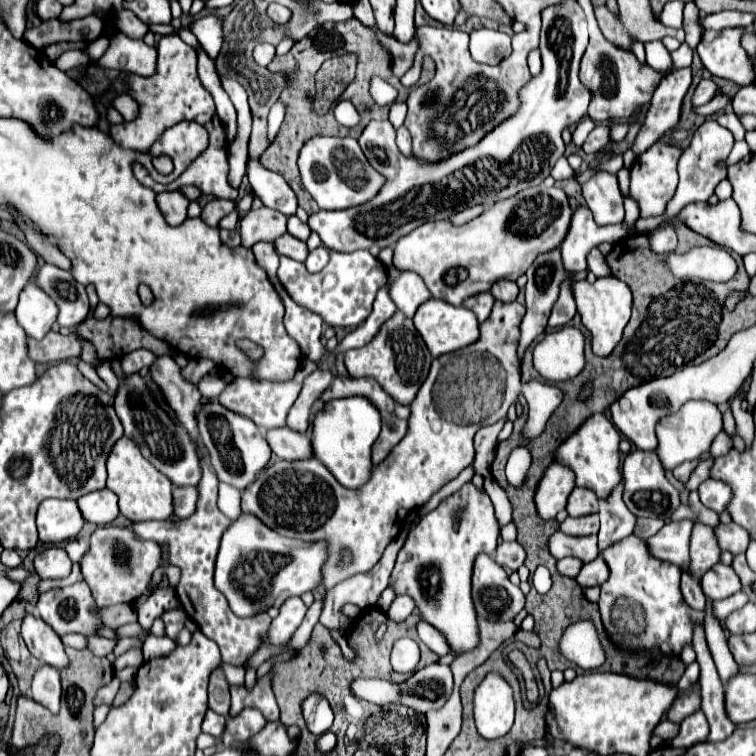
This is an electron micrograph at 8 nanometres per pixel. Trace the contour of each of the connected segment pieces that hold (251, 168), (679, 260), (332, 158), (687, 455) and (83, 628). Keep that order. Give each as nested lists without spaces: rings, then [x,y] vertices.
[[[247,158],[247,178],[253,192],[267,208],[273,208],[285,216],[293,216],[297,212],[297,198],[289,184],[277,172],[267,170],[259,158]]]
[[[701,246],[687,254],[669,254],[665,264],[675,278],[695,282],[727,282],[737,272],[731,254],[719,246]]]
[[[313,136],[299,152],[299,172],[303,188],[313,196],[321,210],[345,210],[369,202],[383,186],[383,176],[371,168],[355,138]]]
[[[691,400],[687,404],[683,404],[677,412],[661,418],[655,426],[657,432],[657,448],[655,454],[659,456],[659,462],[663,464],[663,468],[673,470],[675,466],[679,466],[685,460],[695,460],[699,458],[703,452],[709,450],[713,438],[723,430],[723,422],[721,422],[721,412],[715,404],[711,402],[703,402],[703,400]]]
[[[79,580],[65,588],[53,588],[39,596],[37,602],[39,616],[59,634],[95,634],[103,622],[97,614],[99,606],[85,584],[85,580]]]

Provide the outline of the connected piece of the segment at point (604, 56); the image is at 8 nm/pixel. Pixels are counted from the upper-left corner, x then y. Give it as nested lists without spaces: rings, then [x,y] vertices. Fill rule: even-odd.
[[[591,22],[591,42],[581,58],[581,70],[579,70],[579,78],[581,82],[587,86],[587,90],[591,92],[591,104],[587,110],[587,116],[593,122],[607,122],[611,118],[629,118],[633,114],[633,110],[641,104],[651,102],[655,88],[659,86],[659,82],[669,74],[675,72],[679,68],[690,67],[693,59],[693,50],[689,46],[681,46],[675,52],[671,52],[671,60],[673,66],[667,72],[657,72],[647,64],[641,64],[635,54],[631,50],[623,50],[615,44],[611,44],[599,30],[597,24]]]

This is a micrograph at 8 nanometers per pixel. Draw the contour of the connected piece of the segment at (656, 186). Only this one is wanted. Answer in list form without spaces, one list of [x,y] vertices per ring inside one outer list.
[[[665,140],[655,142],[649,150],[645,150],[641,156],[631,166],[631,192],[629,196],[639,204],[639,214],[641,218],[649,216],[661,216],[665,212],[667,202],[675,194],[675,184],[677,184],[677,160],[679,160],[681,148],[675,144],[669,144]]]

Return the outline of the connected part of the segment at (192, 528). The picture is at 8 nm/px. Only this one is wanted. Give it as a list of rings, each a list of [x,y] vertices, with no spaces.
[[[199,452],[199,460],[201,460],[203,474],[197,484],[199,500],[197,500],[195,514],[185,520],[177,520],[177,522],[171,522],[171,520],[137,522],[137,524],[133,524],[133,530],[143,540],[153,540],[153,542],[161,544],[167,550],[169,564],[173,564],[181,570],[181,578],[175,586],[177,598],[179,598],[183,610],[187,612],[187,616],[191,616],[199,624],[199,630],[219,646],[221,662],[231,664],[231,666],[243,666],[245,660],[255,652],[257,646],[261,646],[263,638],[267,636],[271,618],[267,612],[259,612],[259,616],[255,614],[251,618],[235,616],[231,612],[225,596],[213,584],[213,570],[215,570],[215,556],[219,550],[219,540],[231,520],[227,520],[227,516],[223,516],[215,504],[219,480],[215,478],[215,472],[211,472],[211,466],[209,466],[207,458],[203,456],[203,452]]]

